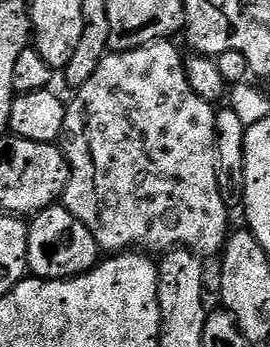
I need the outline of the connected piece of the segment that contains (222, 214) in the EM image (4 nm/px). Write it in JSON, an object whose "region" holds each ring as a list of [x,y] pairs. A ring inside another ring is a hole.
{"region":[[[168,39],[139,49],[108,52],[95,77],[81,86],[87,101],[91,101],[91,146],[103,213],[103,233],[99,233],[97,243],[107,255],[138,249],[162,255],[180,247],[208,255],[218,254],[227,244],[229,210],[217,187],[220,150],[215,149],[215,109],[191,86],[175,43]],[[143,97],[155,97],[155,105],[147,109]]]}

